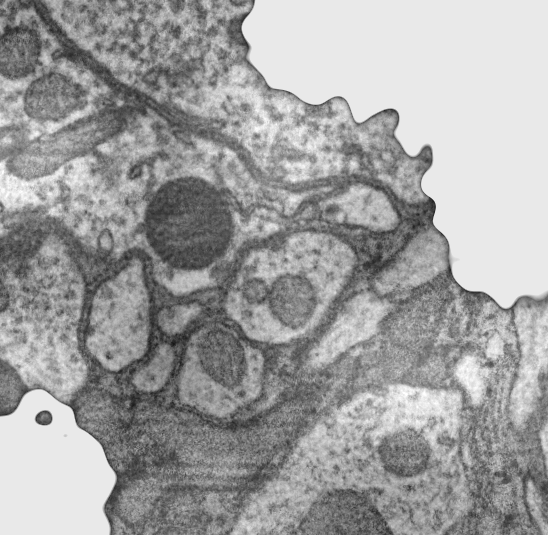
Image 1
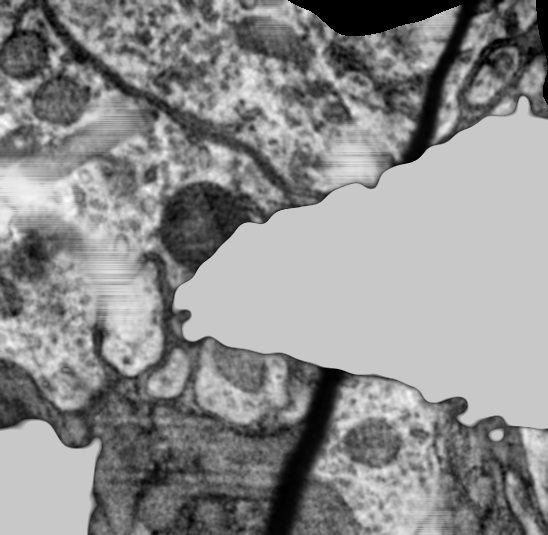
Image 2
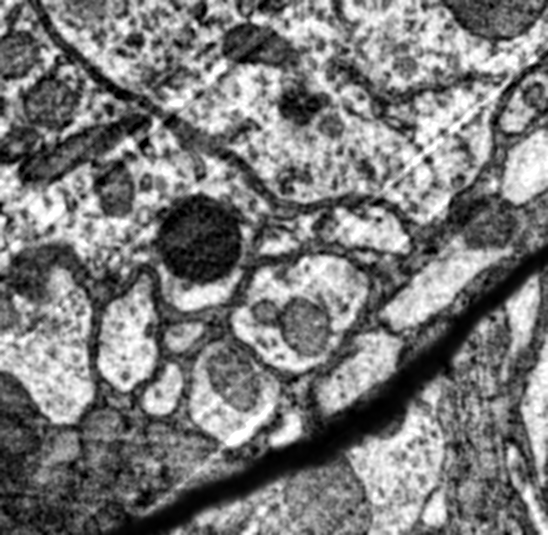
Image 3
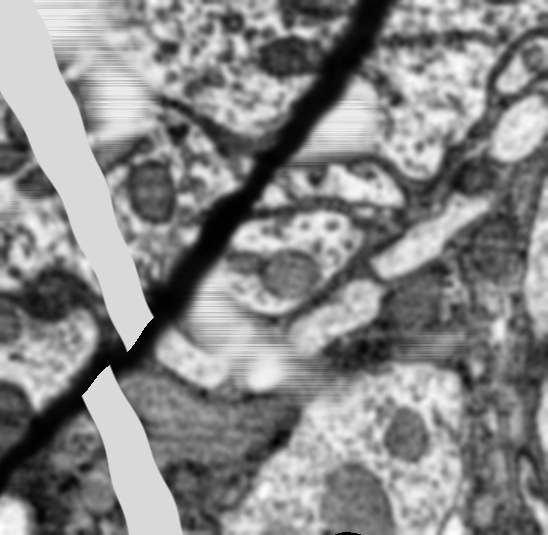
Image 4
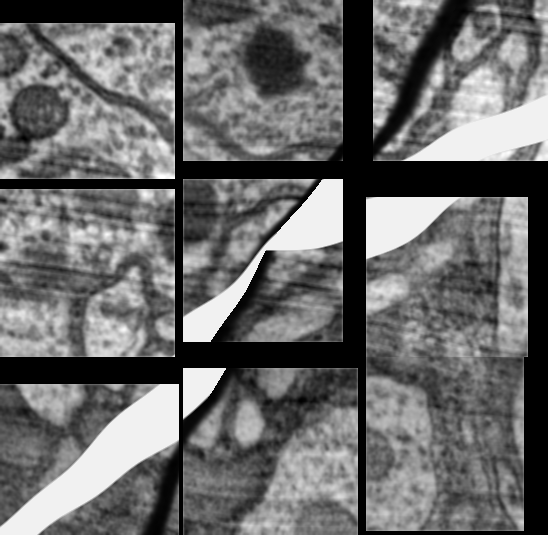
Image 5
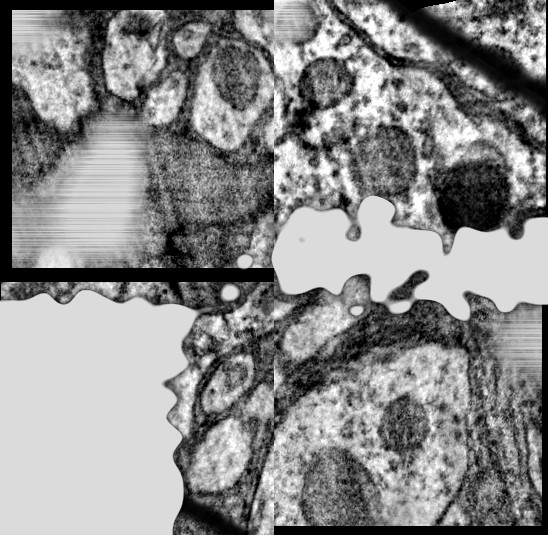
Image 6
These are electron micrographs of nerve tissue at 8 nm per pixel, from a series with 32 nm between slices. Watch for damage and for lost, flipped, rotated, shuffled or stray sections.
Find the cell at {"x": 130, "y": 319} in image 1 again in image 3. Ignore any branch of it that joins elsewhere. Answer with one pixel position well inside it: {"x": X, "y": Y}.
{"x": 127, "y": 351}

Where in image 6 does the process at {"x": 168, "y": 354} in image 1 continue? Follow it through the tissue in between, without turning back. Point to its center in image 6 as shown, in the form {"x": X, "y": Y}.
{"x": 165, "y": 103}

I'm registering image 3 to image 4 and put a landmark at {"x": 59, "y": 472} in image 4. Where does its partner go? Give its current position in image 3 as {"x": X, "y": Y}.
{"x": 111, "y": 506}

